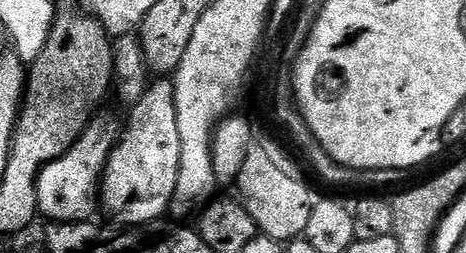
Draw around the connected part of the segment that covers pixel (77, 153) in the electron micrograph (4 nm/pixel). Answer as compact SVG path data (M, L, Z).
M97 116L65 154L42 168L36 181L38 211L43 217L45 214L49 218L49 223L83 222L93 217L91 214L98 210L100 180L104 177L108 157L112 155L112 149L115 148L121 133L122 126L119 121L116 123L112 118Z

